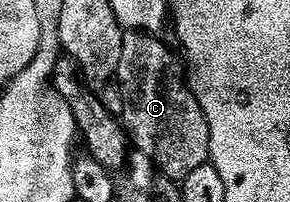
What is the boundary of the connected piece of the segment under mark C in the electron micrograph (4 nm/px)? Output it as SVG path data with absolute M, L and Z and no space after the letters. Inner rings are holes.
M124 30L122 56L118 60L115 76L122 100L122 112L119 117L122 119L131 145L139 153L149 158L164 177L183 180L190 172L194 172L194 168L198 168L198 164L209 161L210 136L206 116L202 112L202 108L198 108L198 100L194 100L185 75L182 73L181 59L178 57L177 51L175 49L172 51L163 42L164 40L163 37L147 34L141 30Z

